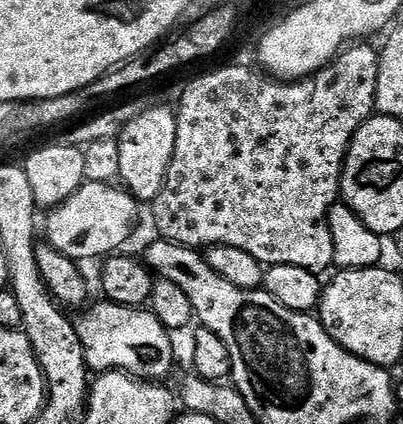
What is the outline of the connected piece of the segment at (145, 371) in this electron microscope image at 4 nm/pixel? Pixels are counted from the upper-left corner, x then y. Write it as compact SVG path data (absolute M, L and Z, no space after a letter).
M92 303L86 309L88 312L75 320L75 329L85 350L88 369L95 374L128 372L141 380L166 381L166 376L175 364L175 348L171 345L172 333L169 329L150 310L142 307L130 308L124 304L102 303Z

